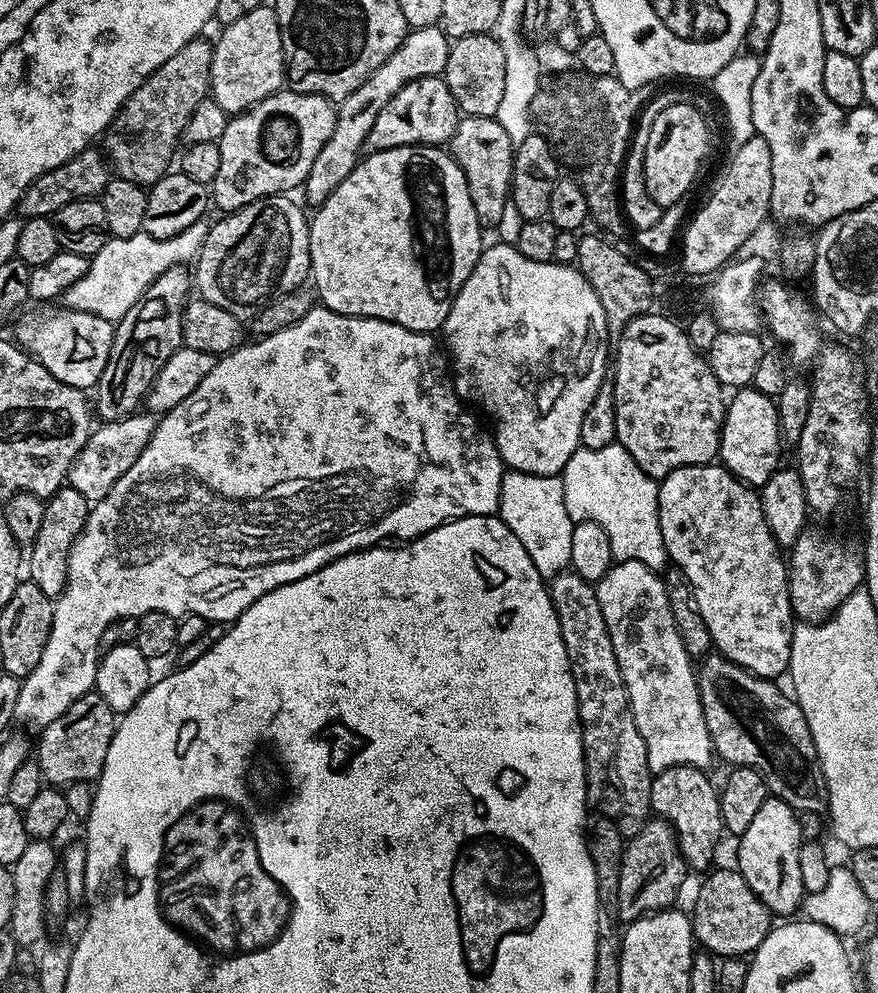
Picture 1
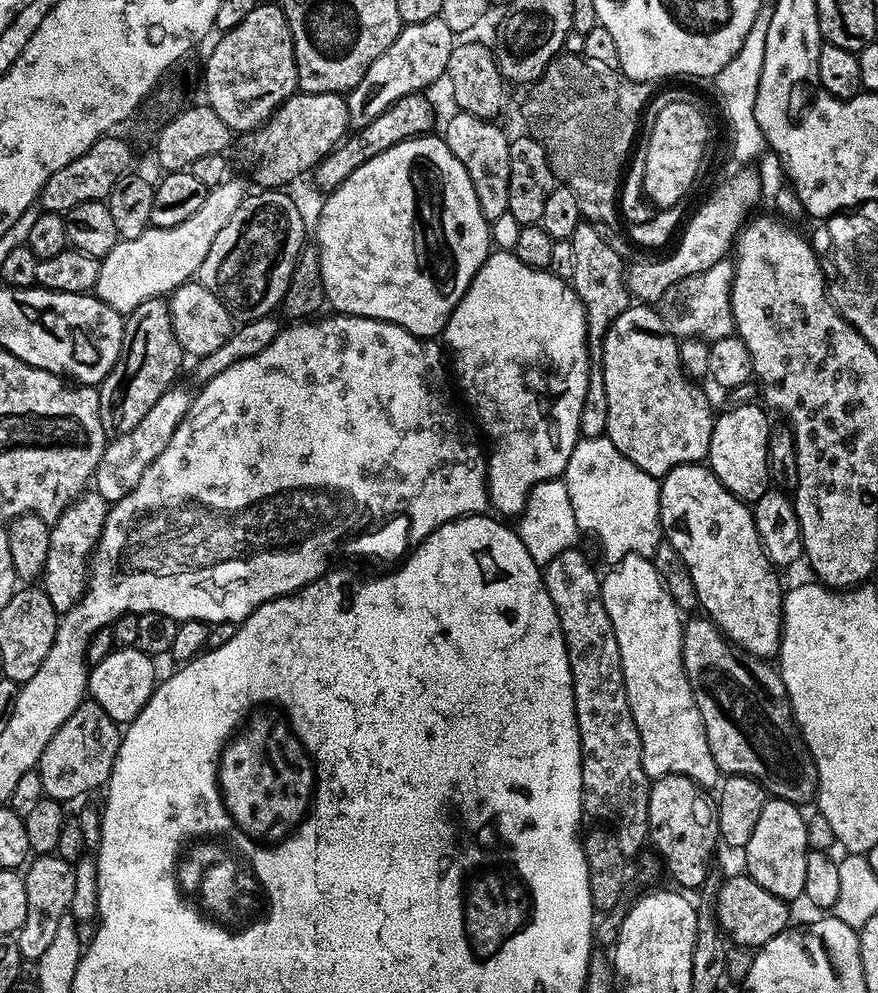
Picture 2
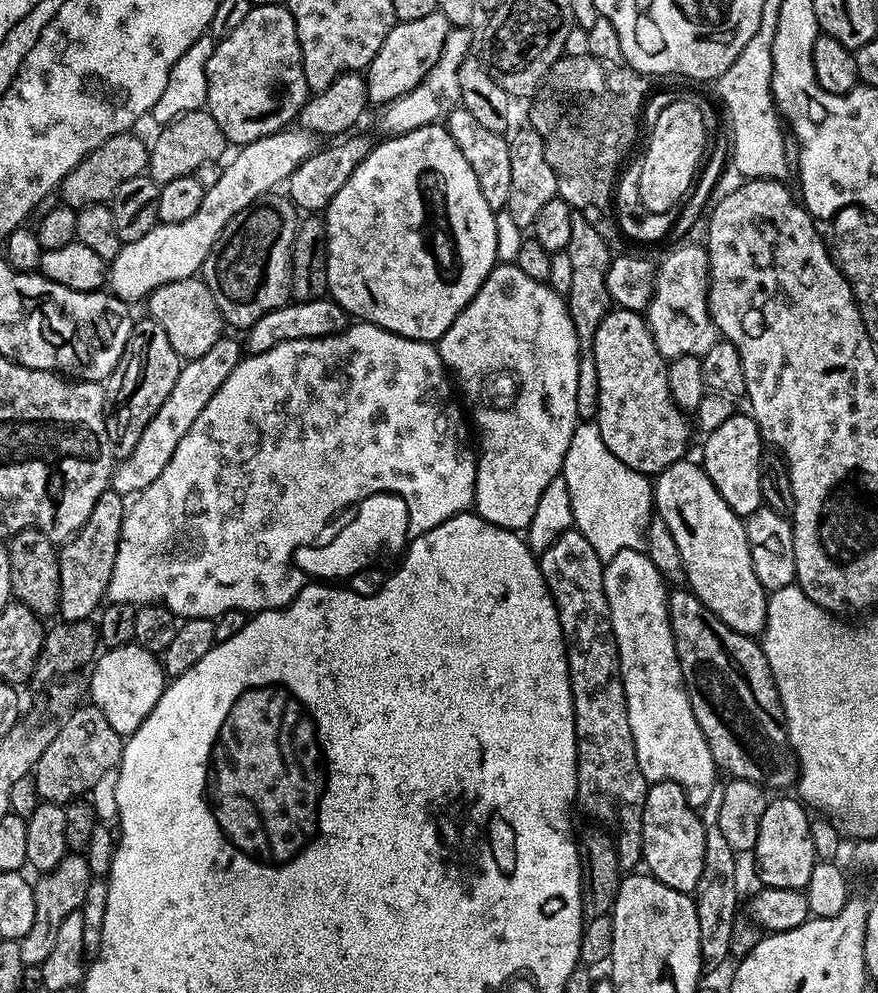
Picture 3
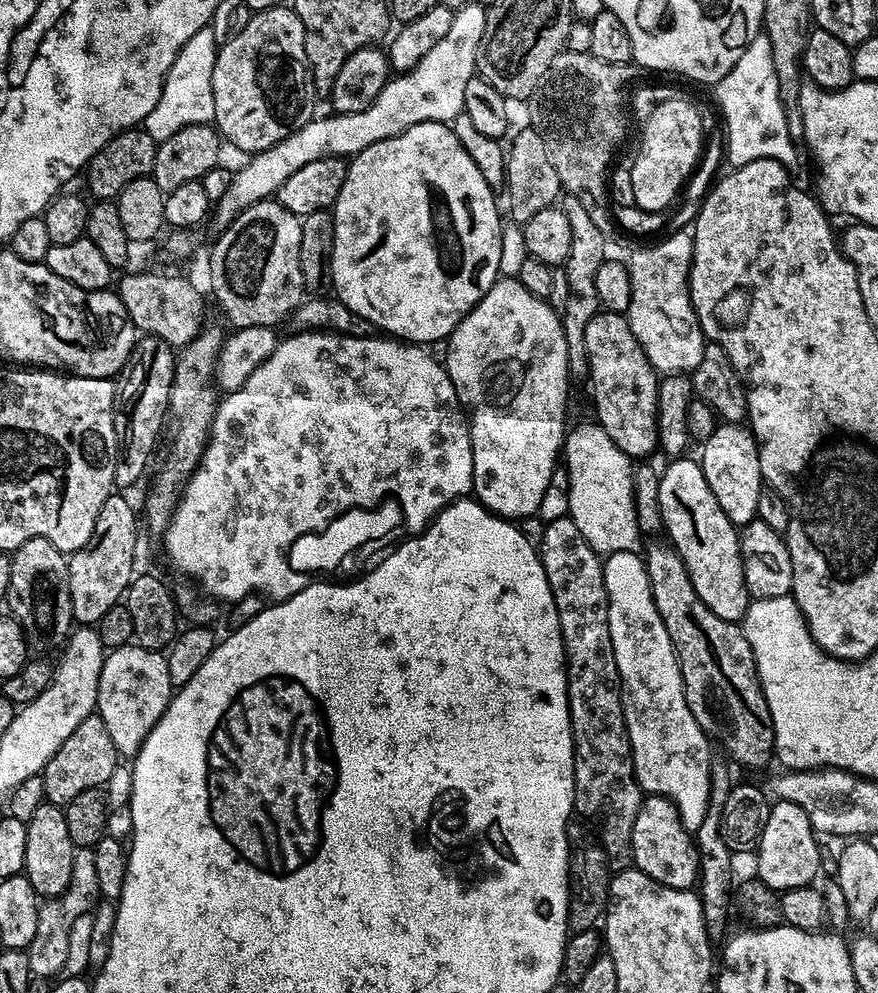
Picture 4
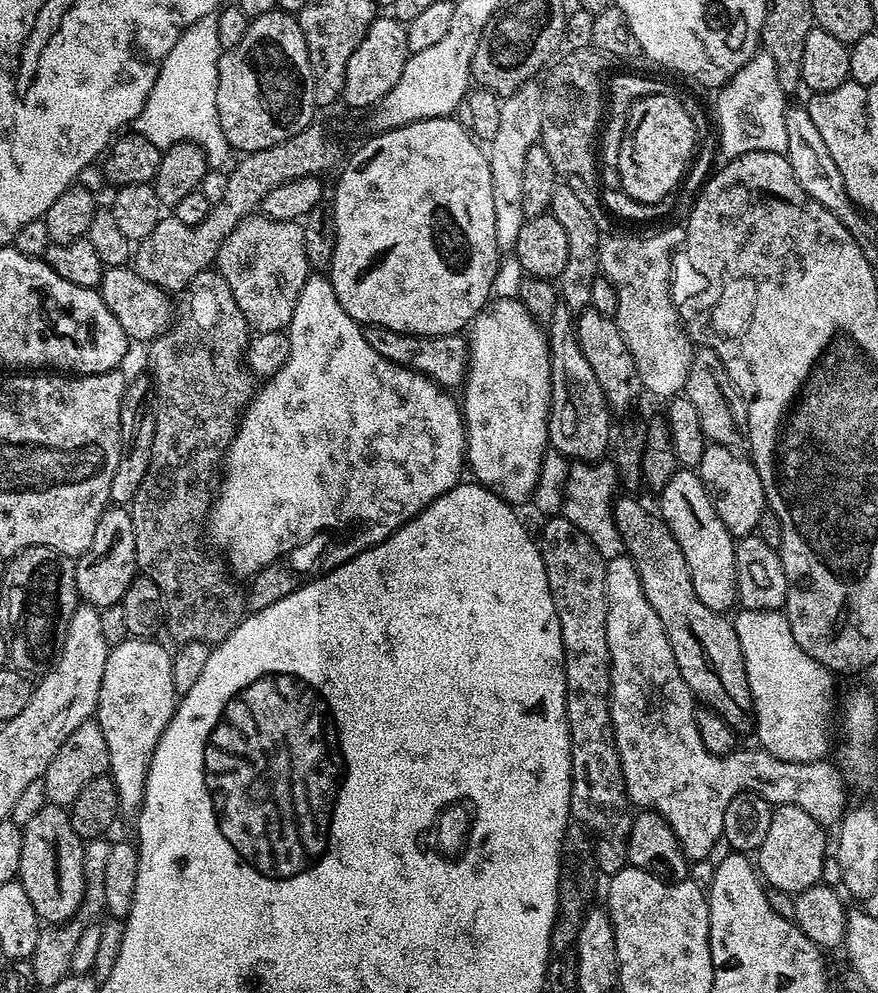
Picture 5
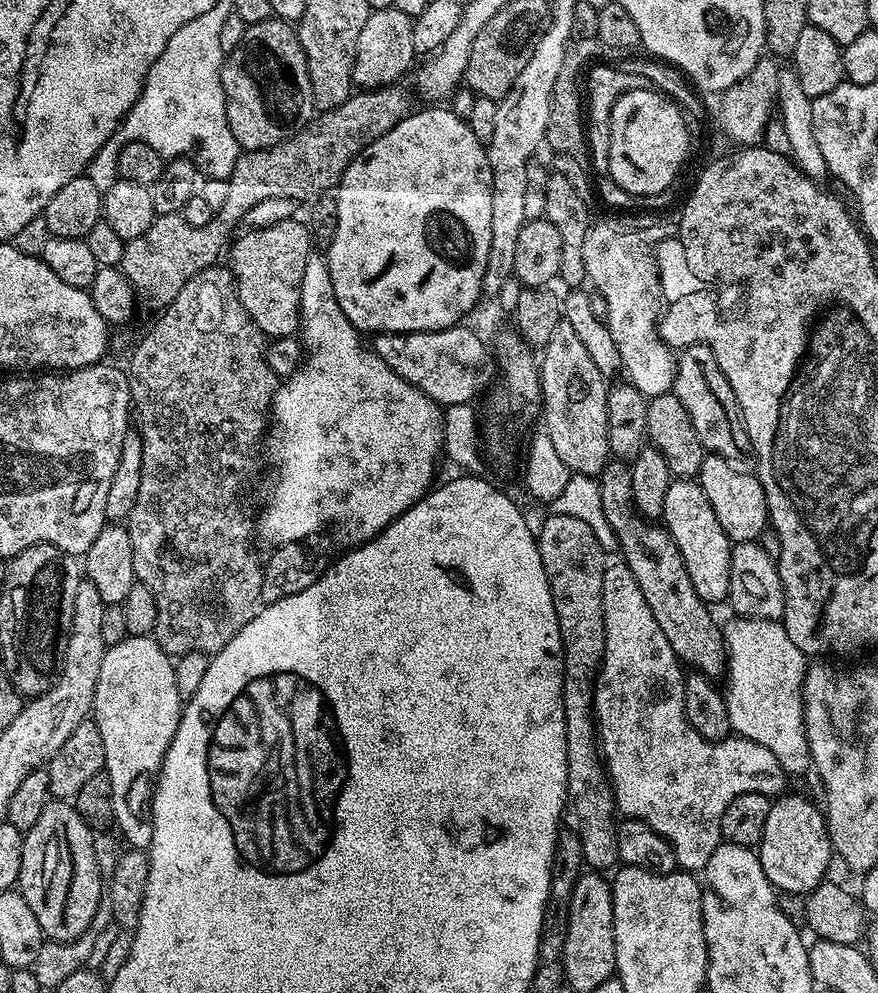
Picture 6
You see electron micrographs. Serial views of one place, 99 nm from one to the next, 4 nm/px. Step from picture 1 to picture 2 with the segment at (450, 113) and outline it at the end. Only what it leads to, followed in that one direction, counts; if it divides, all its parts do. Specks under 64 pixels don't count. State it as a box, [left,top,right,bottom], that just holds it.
[310,94,433,194]

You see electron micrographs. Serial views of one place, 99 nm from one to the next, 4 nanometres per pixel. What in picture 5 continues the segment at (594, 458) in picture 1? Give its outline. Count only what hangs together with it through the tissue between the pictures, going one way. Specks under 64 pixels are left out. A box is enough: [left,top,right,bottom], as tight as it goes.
[562,462,624,561]

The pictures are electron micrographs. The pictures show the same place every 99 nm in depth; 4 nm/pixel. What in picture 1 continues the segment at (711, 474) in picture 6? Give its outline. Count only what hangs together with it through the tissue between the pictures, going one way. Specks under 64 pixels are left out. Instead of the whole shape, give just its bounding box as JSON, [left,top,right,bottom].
[718,387,782,490]

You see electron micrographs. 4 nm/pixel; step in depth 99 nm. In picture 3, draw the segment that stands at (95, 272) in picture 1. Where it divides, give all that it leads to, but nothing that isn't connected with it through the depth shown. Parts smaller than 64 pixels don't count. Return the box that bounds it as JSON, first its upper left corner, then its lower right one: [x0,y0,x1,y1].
[107,126,318,302]

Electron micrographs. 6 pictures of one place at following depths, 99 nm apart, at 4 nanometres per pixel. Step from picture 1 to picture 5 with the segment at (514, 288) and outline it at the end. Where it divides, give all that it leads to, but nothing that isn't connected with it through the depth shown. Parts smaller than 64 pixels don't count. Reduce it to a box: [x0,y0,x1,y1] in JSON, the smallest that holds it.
[462,299,550,506]

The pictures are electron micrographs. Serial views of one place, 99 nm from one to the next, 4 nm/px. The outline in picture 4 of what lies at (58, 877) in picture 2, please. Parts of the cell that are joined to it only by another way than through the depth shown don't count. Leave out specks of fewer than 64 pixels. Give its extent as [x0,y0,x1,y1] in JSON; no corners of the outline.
[26,848,101,977]

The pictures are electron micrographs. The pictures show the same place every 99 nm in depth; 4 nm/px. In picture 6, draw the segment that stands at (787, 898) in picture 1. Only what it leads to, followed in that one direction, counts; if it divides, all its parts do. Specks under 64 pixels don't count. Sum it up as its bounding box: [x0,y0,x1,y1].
[758,794,834,894]

